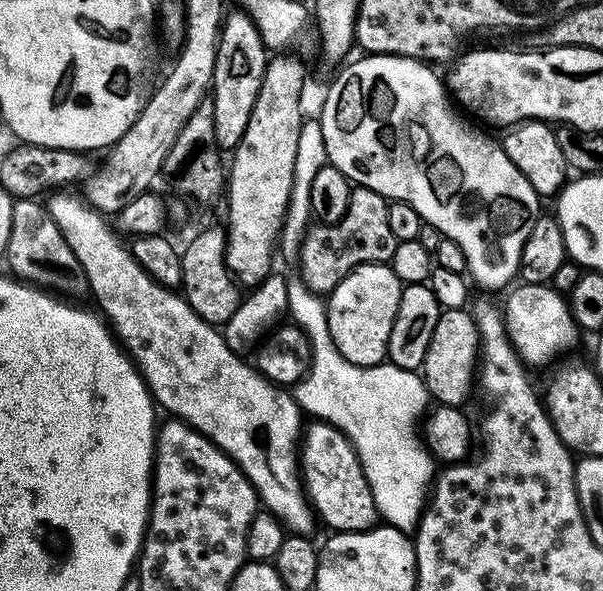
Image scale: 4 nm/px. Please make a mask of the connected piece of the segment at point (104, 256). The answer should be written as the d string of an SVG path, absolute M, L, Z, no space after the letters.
M52 193L50 197L46 199L46 208L53 216L57 228L61 228L61 232L65 236L69 248L73 248L73 252L81 264L83 275L87 278L89 294L95 297L96 304L94 303L94 305L101 311L102 317L105 319L107 325L111 327L115 337L119 339L124 351L130 354L132 362L139 367L139 372L142 374L143 380L147 384L147 389L151 392L151 397L155 399L156 403L158 403L162 409L164 406L164 408L168 410L166 412L168 415L182 418L183 421L192 426L194 430L201 432L213 444L217 444L217 448L221 448L226 452L241 468L243 475L251 481L251 486L255 489L256 494L258 494L260 503L262 503L266 509L270 510L290 533L304 536L310 535L312 533L310 530L314 528L315 524L317 525L317 515L312 509L311 503L308 501L308 497L304 491L304 483L301 481L300 455L297 453L297 443L300 441L301 431L305 426L305 415L303 411L300 410L299 403L295 401L294 397L292 397L286 389L280 388L276 383L270 382L268 378L263 377L252 363L250 366L249 363L243 362L247 360L244 360L240 355L231 351L224 335L220 333L212 323L205 321L201 316L197 316L197 312L193 312L193 308L187 303L187 299L183 297L182 293L176 292L174 289L167 289L156 283L154 279L151 278L149 272L137 262L132 251L128 249L126 245L123 247L122 240L124 241L124 239L116 233L113 226L113 231L111 231L110 224L106 222L108 219L104 217L102 213L99 213L94 207L88 205L82 197L70 198L67 194L70 193Z

